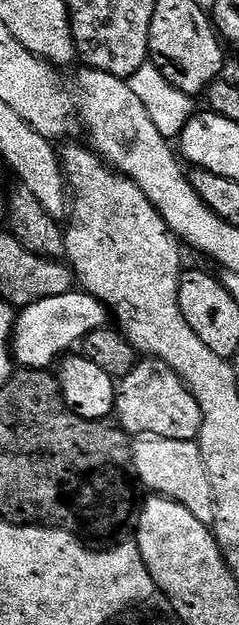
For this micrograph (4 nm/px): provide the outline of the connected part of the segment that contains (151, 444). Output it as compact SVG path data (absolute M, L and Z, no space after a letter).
M140 436L131 443L131 447L132 468L141 487L144 485L146 489L152 490L148 492L153 495L169 498L178 504L182 504L182 508L194 512L194 516L198 516L198 520L212 523L214 520L214 496L210 493L210 479L206 477L206 464L202 464L202 452L196 442Z

